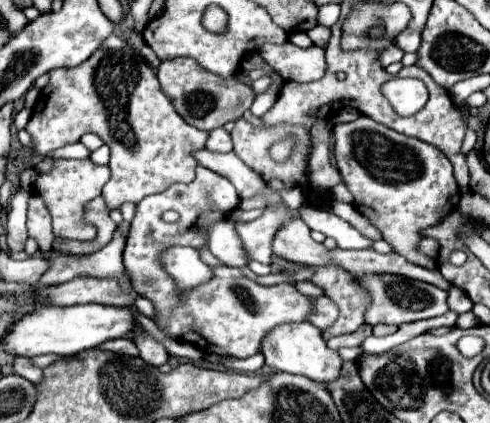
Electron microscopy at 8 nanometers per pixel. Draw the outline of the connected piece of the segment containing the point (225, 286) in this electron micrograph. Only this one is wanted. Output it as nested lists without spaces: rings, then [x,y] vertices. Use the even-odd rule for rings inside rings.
[[[196,167],[196,179],[192,183],[174,183],[166,191],[148,195],[138,203],[136,217],[126,237],[122,261],[136,293],[154,303],[156,315],[152,319],[168,339],[202,345],[202,351],[206,353],[246,359],[258,353],[262,337],[272,327],[280,323],[304,321],[310,313],[310,301],[302,293],[298,293],[292,283],[278,283],[270,287],[258,285],[256,281],[244,277],[240,269],[222,265],[212,267],[214,277],[210,281],[188,289],[178,297],[174,279],[160,263],[162,253],[170,247],[192,247],[196,251],[206,247],[208,237],[204,229],[228,217],[228,213],[232,213],[238,203],[240,197],[226,177],[206,167]],[[162,209],[178,211],[180,219],[176,223],[164,223],[160,217]],[[194,333],[198,333],[200,337],[194,337]]]

